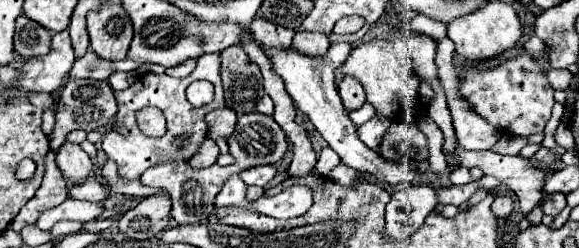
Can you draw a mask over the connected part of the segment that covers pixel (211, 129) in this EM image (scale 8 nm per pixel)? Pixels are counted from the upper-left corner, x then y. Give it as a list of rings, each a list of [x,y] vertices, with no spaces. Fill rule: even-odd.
[[[222,107],[222,109],[208,113],[206,123],[208,123],[208,137],[212,137],[214,141],[218,137],[228,139],[236,127],[236,113],[228,107]]]

